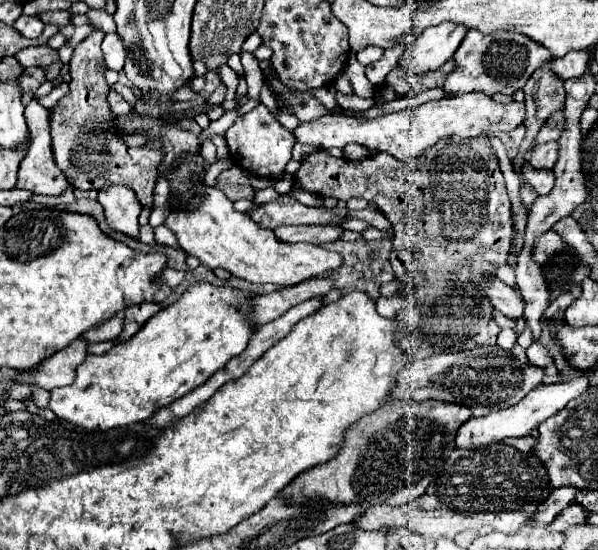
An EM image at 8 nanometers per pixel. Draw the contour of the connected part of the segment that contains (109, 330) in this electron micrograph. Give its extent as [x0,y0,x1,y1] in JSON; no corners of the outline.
[82,310,125,344]

